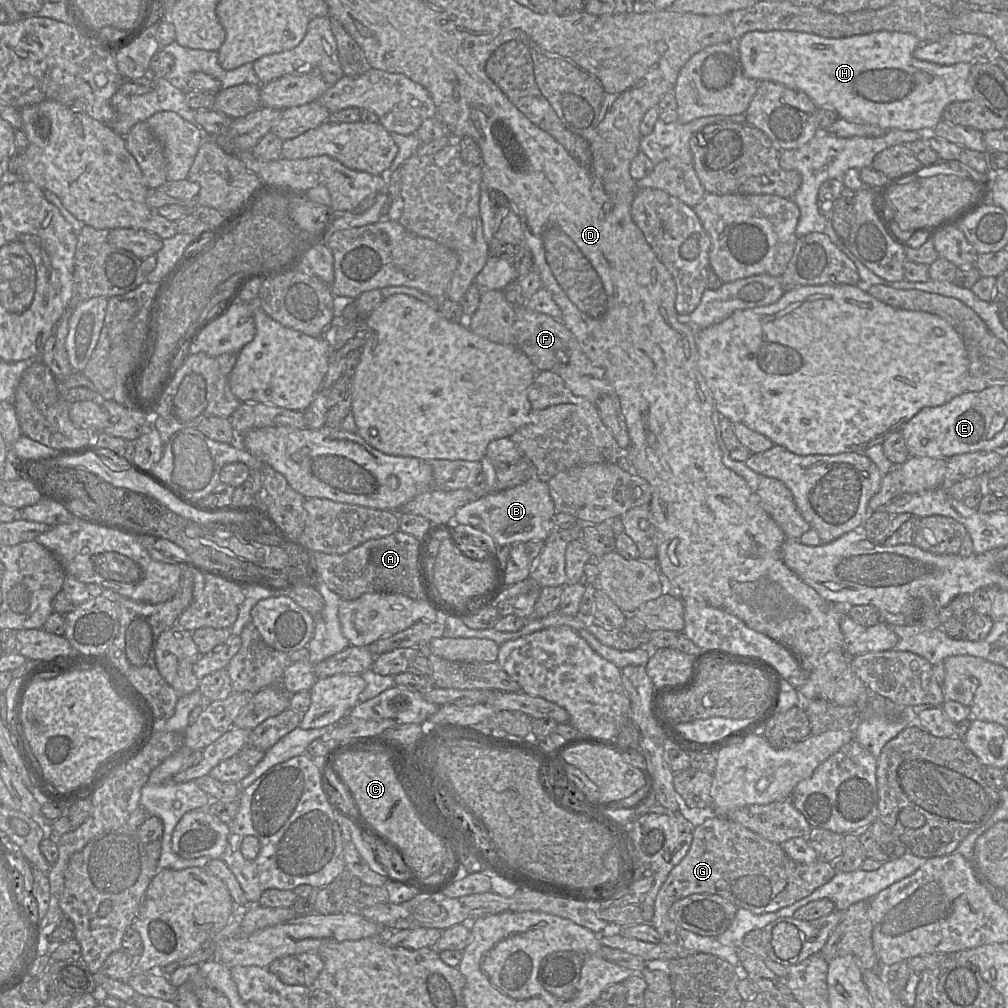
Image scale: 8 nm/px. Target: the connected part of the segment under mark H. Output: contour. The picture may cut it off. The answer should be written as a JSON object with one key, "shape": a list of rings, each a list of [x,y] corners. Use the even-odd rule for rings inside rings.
{"shape":[[[774,30],[769,32],[752,31],[743,35],[738,41],[741,64],[746,77],[757,81],[770,80],[786,87],[804,92],[818,108],[830,108],[837,112],[840,118],[851,123],[870,124],[884,130],[899,129],[933,133],[934,127],[941,121],[944,108],[953,102],[965,102],[973,99],[973,89],[969,84],[970,63],[957,63],[953,65],[939,65],[922,61],[914,57],[913,52],[920,45],[918,38],[911,33],[878,31],[863,35],[854,35],[843,38],[824,38],[815,34]]]}

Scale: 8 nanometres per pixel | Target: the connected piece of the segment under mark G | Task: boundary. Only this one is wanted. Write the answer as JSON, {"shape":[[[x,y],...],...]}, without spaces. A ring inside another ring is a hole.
{"shape":[[[710,816],[703,824],[695,827],[688,853],[671,870],[661,886],[655,899],[651,925],[659,933],[661,943],[676,944],[678,925],[670,918],[669,910],[681,898],[698,893],[716,894],[737,908],[747,909],[753,914],[771,913],[810,895],[835,874],[833,863],[818,859],[809,864],[797,862],[785,853],[781,844],[769,841],[725,816]]]}

